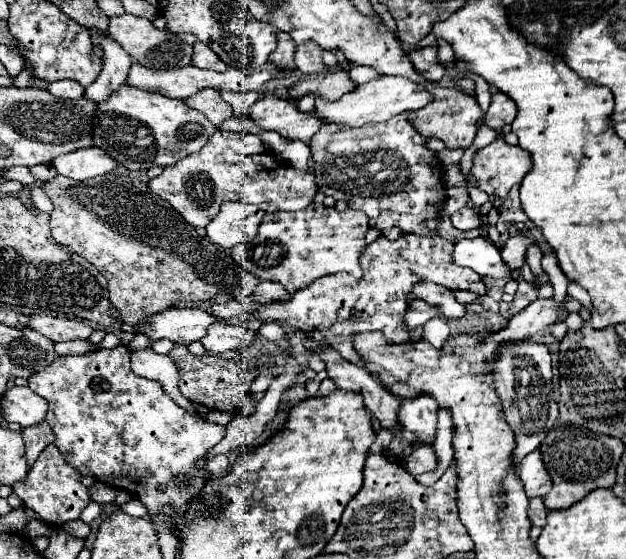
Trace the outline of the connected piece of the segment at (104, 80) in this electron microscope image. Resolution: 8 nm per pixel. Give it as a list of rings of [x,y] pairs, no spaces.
[[[89,29],[89,33],[91,33],[93,43],[103,49],[103,57],[101,57],[103,69],[101,69],[99,77],[95,79],[95,83],[91,83],[85,89],[85,97],[95,103],[101,103],[111,95],[111,91],[119,89],[125,83],[127,69],[133,65],[133,59],[107,33],[97,31],[97,29]]]

